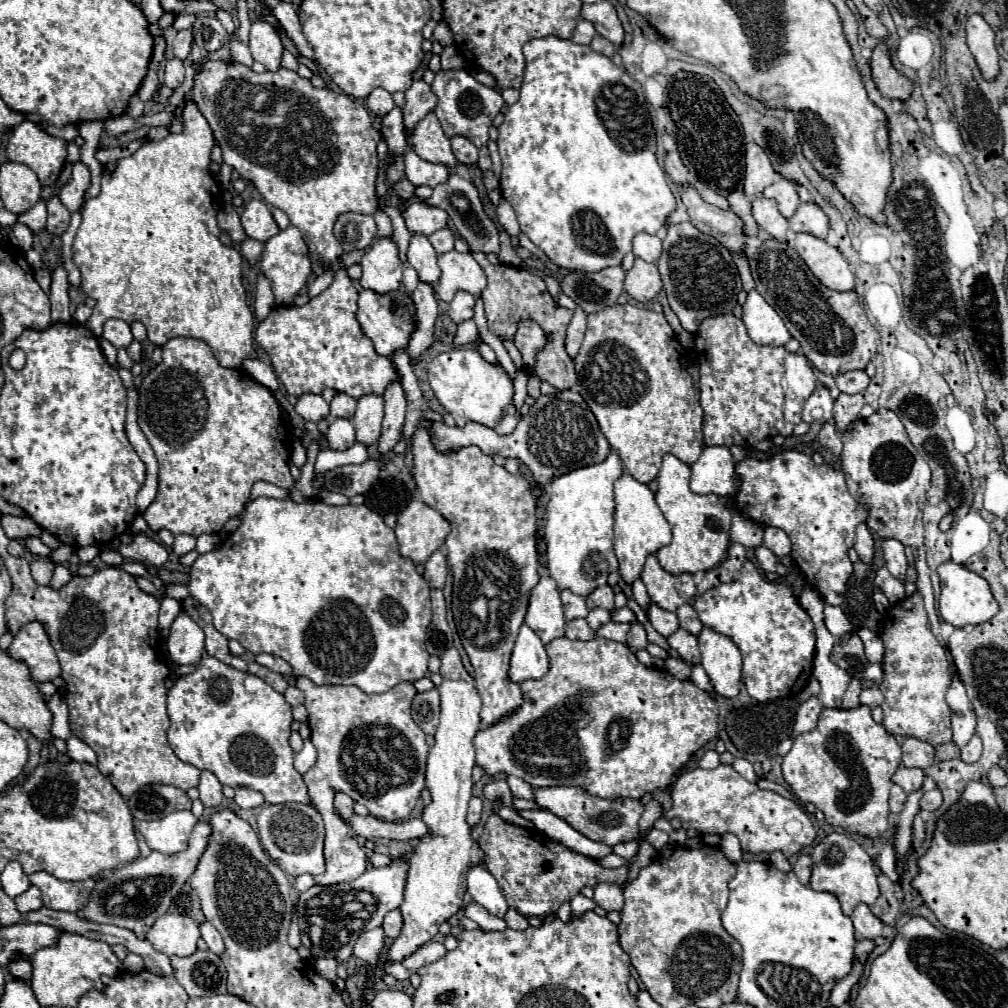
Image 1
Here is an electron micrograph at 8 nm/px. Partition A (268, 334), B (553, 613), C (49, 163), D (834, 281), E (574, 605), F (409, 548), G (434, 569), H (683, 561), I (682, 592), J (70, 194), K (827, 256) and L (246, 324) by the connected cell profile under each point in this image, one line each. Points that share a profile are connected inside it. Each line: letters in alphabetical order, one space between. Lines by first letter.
A
B
C
D K
E
F
G
H
I
J
L

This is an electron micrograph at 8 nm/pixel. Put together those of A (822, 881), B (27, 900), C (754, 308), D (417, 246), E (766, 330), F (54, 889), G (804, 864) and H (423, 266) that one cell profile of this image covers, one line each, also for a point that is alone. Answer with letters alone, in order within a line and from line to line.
A
B
C E
D H
F
G

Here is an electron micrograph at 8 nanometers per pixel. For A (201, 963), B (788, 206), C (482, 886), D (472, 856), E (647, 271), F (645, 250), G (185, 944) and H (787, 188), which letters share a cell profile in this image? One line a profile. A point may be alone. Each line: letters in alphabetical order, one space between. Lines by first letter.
A
B H
C
D
E
F
G

